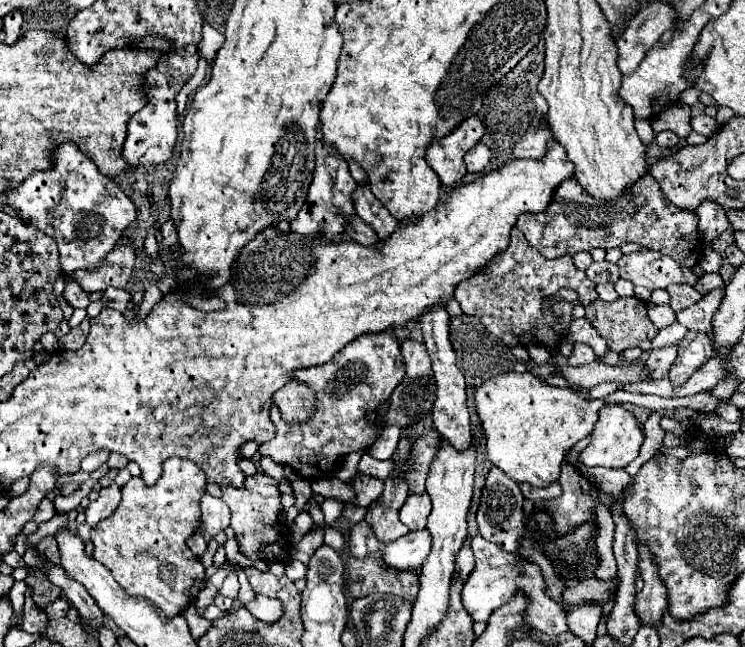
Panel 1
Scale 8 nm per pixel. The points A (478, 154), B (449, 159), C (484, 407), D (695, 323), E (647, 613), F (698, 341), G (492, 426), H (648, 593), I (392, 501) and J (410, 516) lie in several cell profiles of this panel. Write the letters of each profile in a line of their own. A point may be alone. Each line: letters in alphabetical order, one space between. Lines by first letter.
A
B
C G
D
E H
F
I
J

